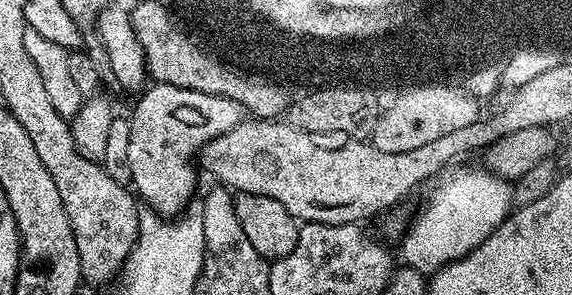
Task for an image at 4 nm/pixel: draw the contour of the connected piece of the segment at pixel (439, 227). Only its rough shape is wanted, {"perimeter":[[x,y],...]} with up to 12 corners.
{"perimeter":[[486,168],[451,169],[414,226],[403,263],[433,276],[480,248],[511,209]]}

